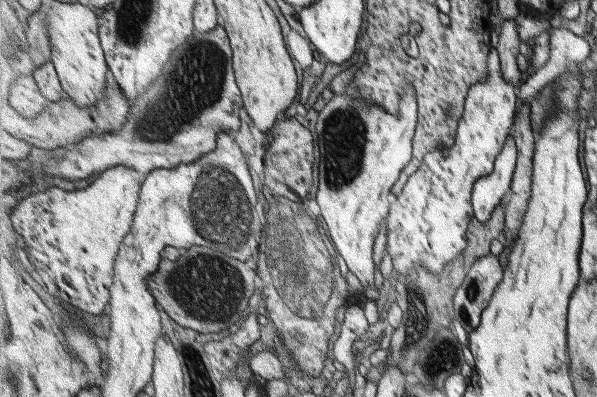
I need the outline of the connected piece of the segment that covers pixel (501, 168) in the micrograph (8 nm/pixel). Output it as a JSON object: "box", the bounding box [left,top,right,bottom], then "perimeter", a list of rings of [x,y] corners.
{"box":[472,135,518,223],"perimeter":[[[509,135],[496,160],[494,171],[490,175],[476,179],[472,192],[474,220],[480,223],[490,221],[496,208],[507,201],[518,163],[518,154],[516,140]]]}

